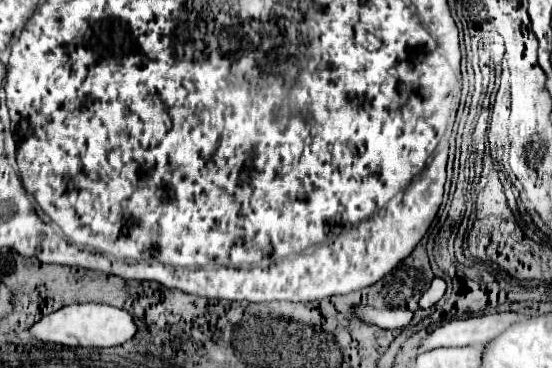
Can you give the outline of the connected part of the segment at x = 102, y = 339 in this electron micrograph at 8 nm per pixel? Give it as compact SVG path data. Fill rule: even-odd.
M73 303L67 307L57 309L55 313L45 315L41 321L29 327L29 335L43 343L57 343L67 347L113 347L123 345L135 335L135 323L131 315L123 309L111 305L97 305L97 303Z

